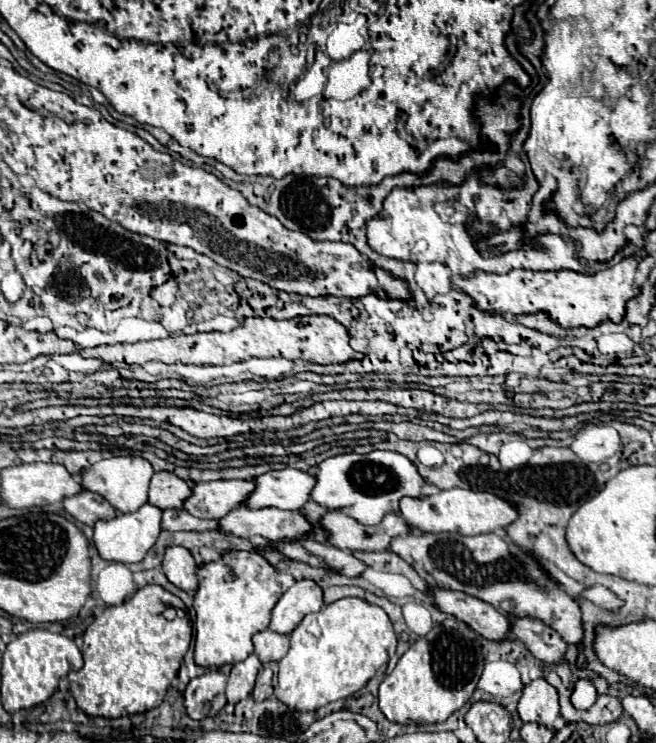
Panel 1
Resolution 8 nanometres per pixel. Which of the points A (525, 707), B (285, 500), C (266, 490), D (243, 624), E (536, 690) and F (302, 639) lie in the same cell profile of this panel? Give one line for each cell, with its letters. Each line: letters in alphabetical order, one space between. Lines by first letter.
A E
B C
D
F

